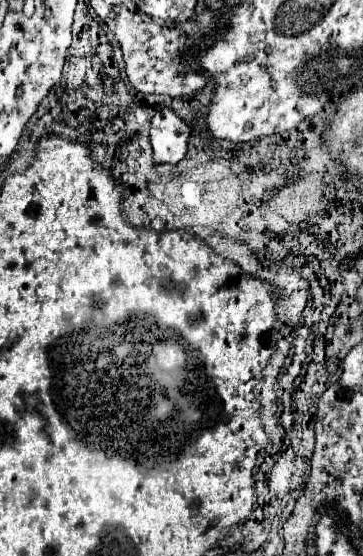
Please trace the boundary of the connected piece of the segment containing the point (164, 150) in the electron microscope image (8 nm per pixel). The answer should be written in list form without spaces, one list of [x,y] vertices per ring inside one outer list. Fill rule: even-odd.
[[[170,107],[156,111],[150,129],[150,141],[154,149],[154,163],[176,165],[188,151],[190,127]]]

